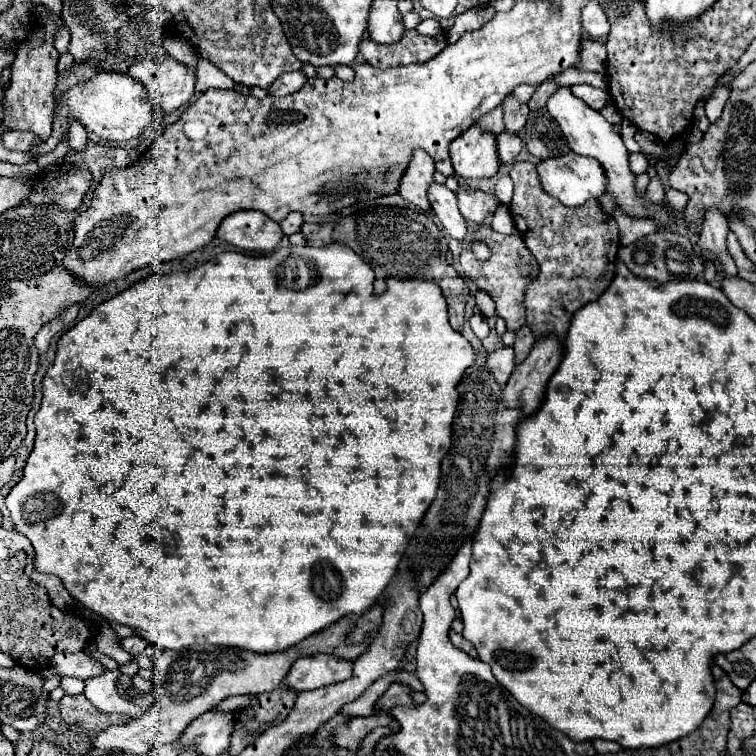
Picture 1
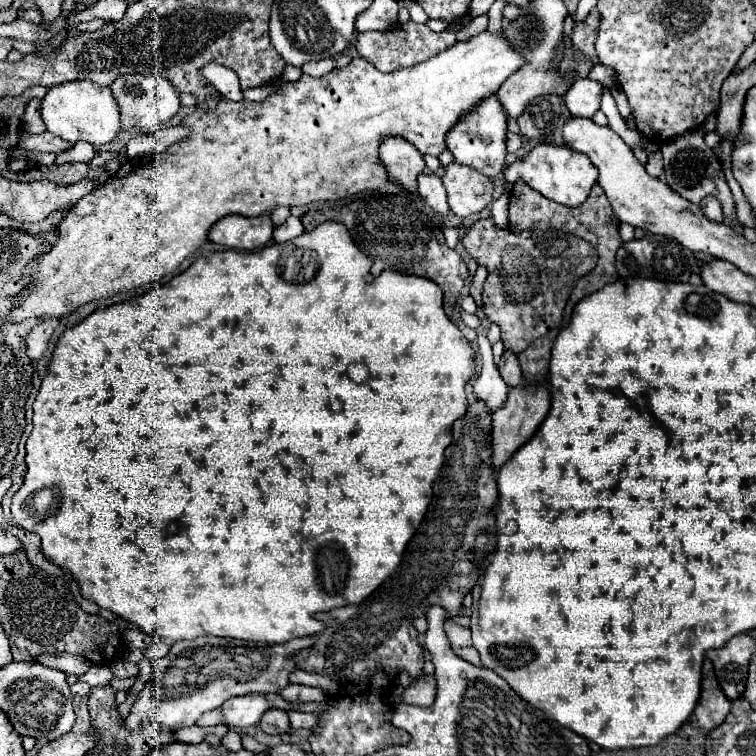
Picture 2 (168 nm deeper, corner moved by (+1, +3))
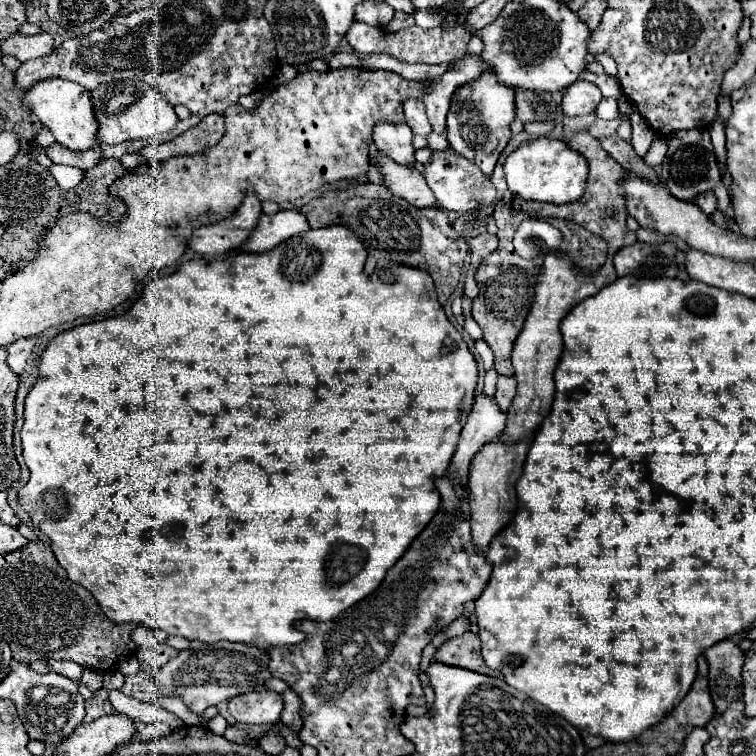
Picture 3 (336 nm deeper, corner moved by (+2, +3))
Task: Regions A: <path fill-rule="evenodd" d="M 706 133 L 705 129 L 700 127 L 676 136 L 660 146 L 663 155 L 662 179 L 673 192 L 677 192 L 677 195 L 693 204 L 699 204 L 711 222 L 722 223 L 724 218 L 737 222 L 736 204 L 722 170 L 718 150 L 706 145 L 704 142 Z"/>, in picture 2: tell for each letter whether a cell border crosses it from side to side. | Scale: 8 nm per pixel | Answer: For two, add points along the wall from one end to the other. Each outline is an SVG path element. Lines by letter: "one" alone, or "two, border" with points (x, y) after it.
A: two, border (699, 203), (707, 194), (711, 194), (721, 205), (722, 213), (725, 217)

